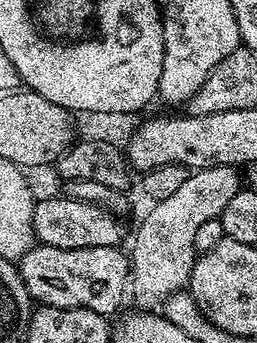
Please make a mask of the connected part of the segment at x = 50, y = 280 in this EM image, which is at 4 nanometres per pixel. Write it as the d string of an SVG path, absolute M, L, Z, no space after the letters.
M37 245L21 257L18 266L22 281L37 304L45 307L85 307L99 315L112 317L121 310L120 302L130 287L130 259L122 252L120 247L58 249Z

